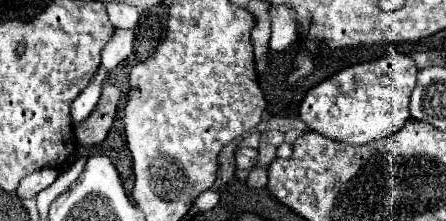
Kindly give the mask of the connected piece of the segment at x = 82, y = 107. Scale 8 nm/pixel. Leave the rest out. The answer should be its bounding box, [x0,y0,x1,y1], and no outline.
[72,68,108,128]

